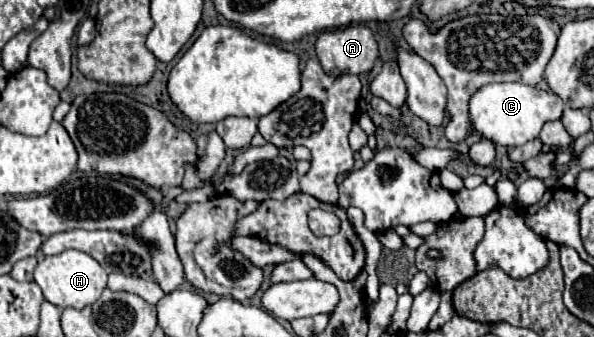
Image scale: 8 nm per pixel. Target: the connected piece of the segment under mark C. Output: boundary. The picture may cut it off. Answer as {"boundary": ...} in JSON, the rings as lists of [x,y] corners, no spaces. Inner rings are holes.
{"boundary":[[[489,83],[483,85],[469,101],[469,121],[473,131],[495,145],[517,147],[539,137],[543,123],[561,119],[565,103],[555,95],[525,83]]]}

